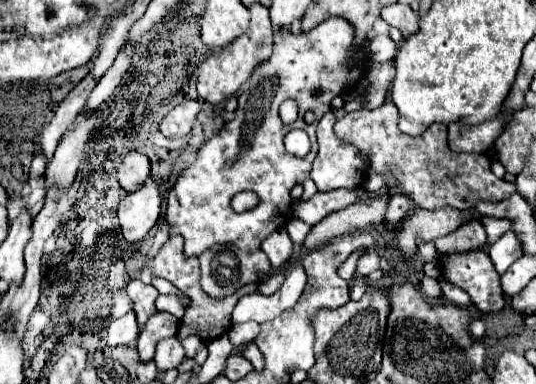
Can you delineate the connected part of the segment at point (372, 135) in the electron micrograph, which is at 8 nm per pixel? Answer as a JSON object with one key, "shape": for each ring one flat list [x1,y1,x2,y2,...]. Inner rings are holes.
{"shape":[[391,101,383,103,381,107,367,111,353,111,337,119,335,131,339,139,353,143,365,163,373,171,381,171,385,177,385,185,391,193,403,191,417,207,423,209,441,209,441,207,455,207,455,209,471,209,479,201,503,201,511,197,517,187,515,183,507,183,491,173,489,159,485,155,473,153,453,153,447,149,447,125,435,123,423,135,411,137,397,129,397,107],[389,165,399,165,403,171,403,181,397,183,393,177,387,175]]}

